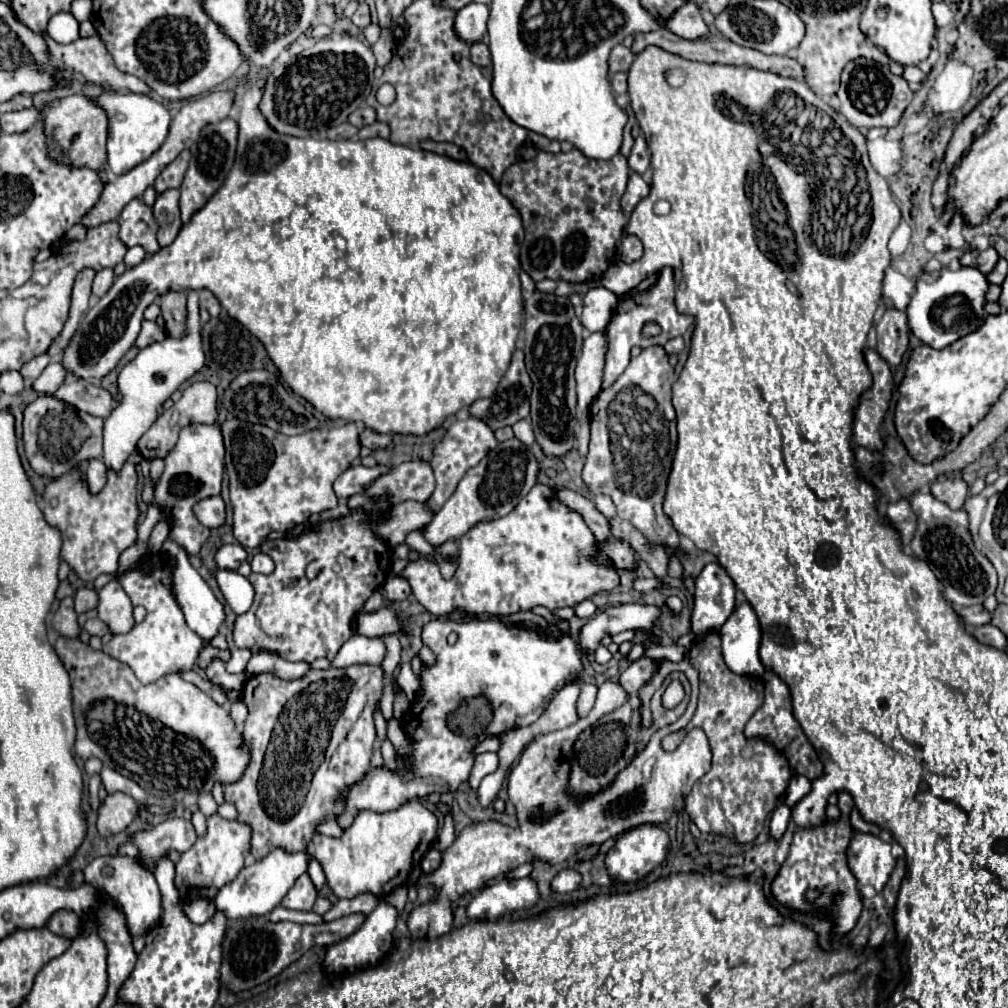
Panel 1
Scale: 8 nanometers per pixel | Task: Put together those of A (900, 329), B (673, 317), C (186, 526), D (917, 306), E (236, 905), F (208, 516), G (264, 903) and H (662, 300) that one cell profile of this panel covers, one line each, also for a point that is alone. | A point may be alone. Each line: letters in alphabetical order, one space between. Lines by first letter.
A
B H
C
D
E G
F

